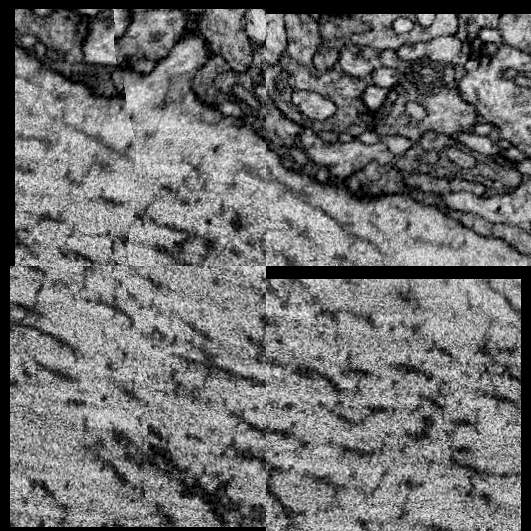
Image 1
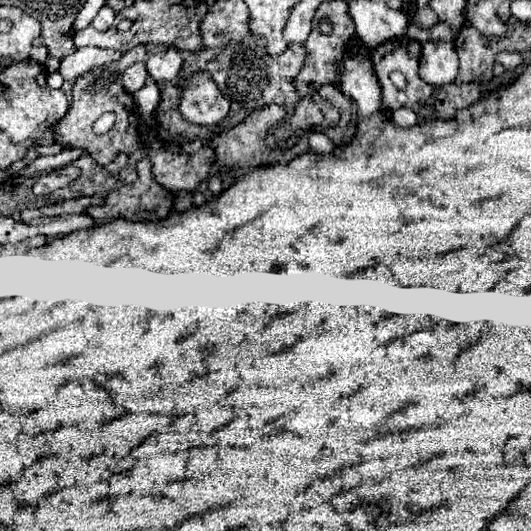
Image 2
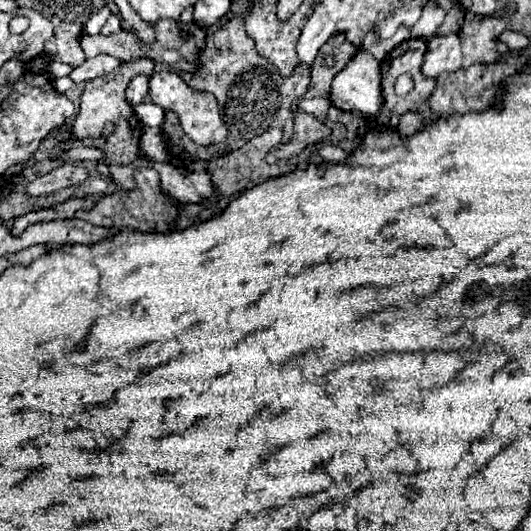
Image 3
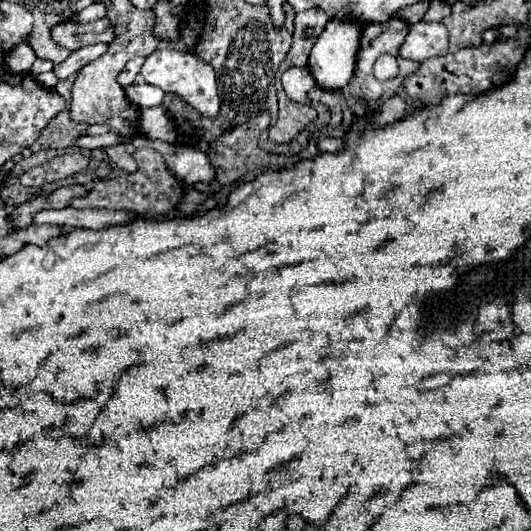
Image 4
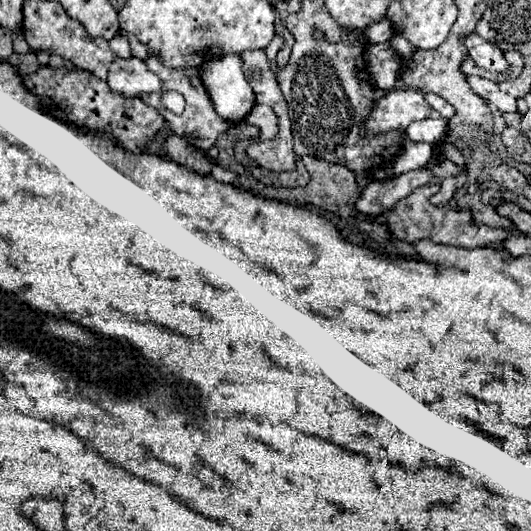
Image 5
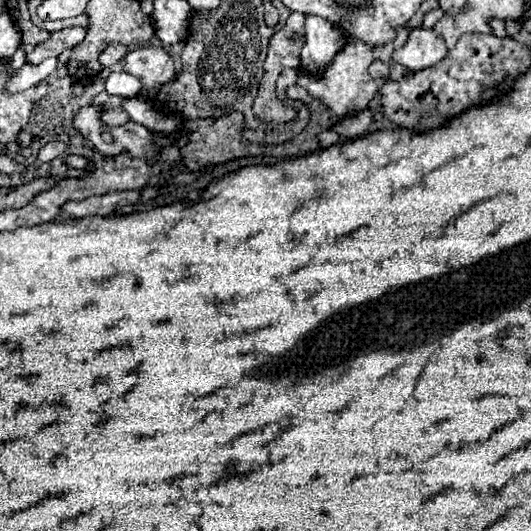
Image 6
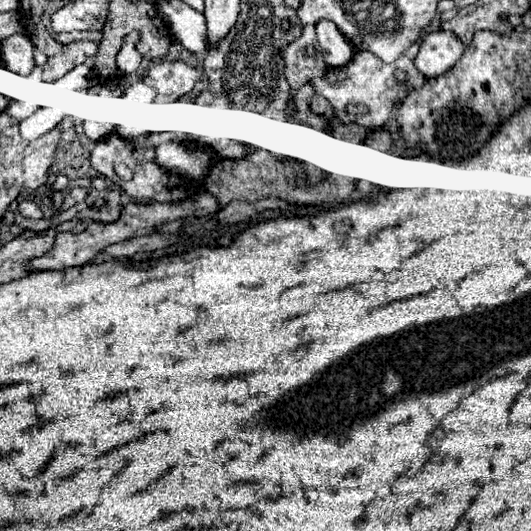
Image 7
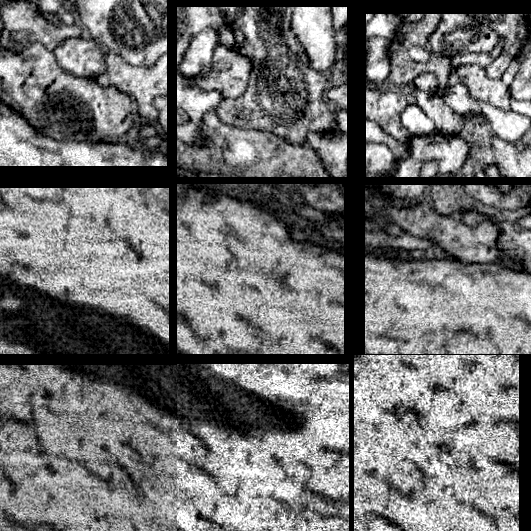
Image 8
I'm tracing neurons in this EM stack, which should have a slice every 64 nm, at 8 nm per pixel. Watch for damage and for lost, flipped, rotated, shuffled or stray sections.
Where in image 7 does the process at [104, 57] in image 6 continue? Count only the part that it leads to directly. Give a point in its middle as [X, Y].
[126, 61]

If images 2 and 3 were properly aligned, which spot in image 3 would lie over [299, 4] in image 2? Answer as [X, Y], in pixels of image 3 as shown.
[304, 36]

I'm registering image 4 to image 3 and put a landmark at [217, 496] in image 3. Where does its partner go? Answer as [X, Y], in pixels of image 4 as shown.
[227, 476]

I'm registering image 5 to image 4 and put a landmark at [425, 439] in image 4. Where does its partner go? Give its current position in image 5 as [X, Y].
[132, 500]

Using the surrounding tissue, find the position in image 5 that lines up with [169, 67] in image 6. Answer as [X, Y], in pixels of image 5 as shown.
[380, 114]

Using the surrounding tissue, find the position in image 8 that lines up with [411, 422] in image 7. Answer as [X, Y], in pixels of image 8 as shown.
[120, 404]

